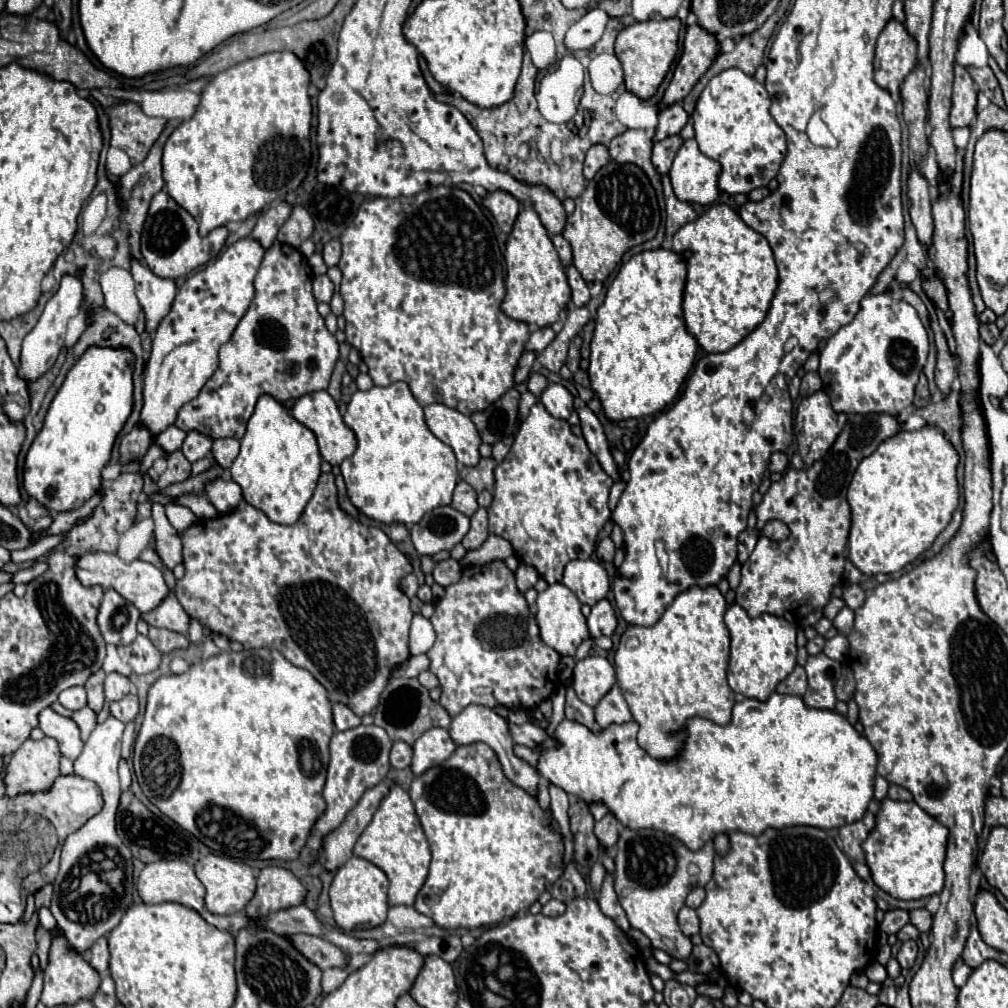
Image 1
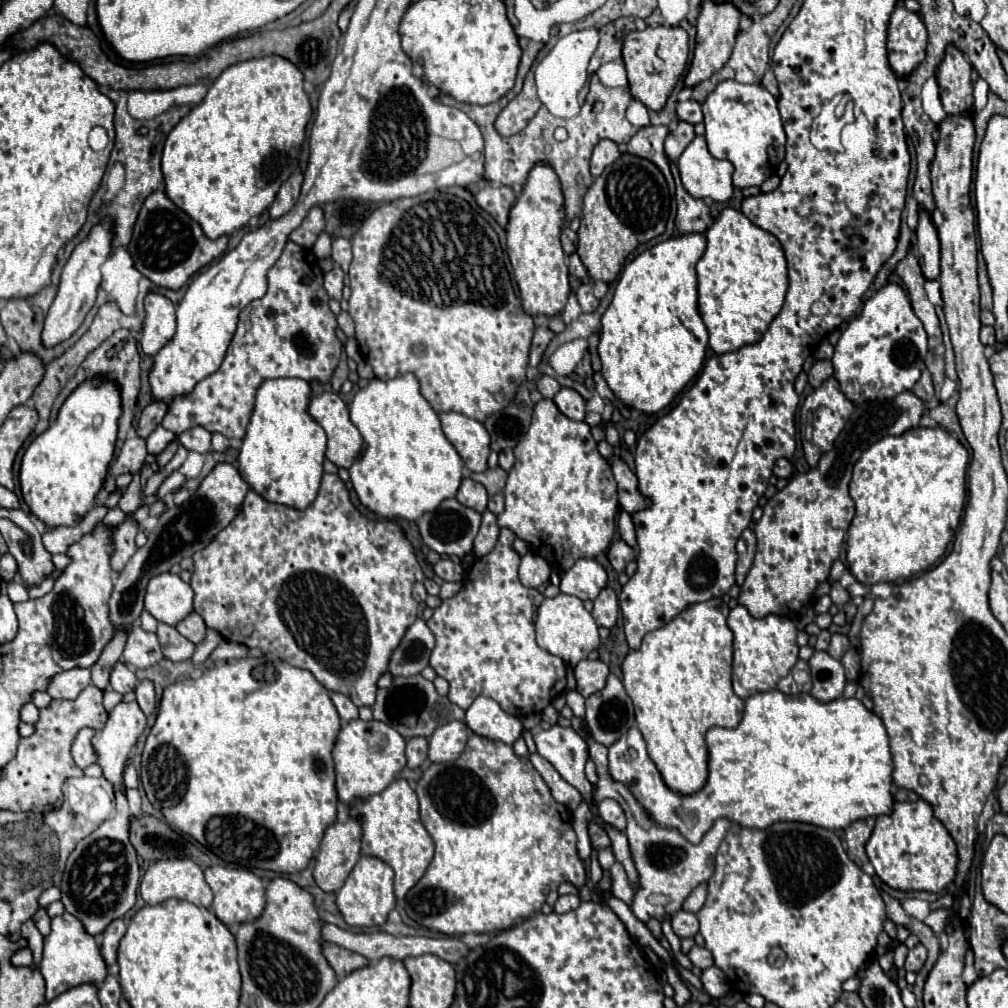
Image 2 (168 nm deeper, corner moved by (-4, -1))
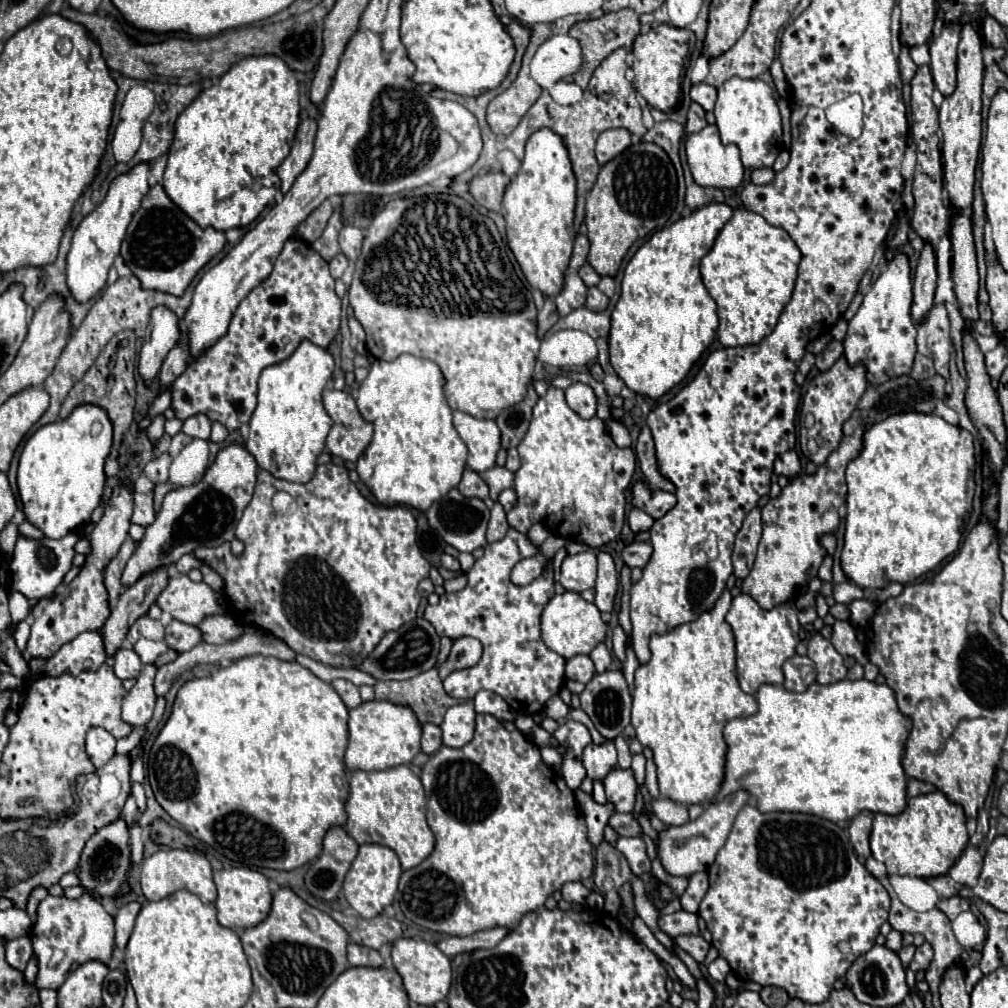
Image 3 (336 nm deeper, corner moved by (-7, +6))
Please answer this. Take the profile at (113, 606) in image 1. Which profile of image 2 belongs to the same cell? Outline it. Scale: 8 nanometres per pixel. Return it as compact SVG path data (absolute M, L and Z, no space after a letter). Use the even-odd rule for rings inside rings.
M219 464L209 476L201 482L195 496L191 496L181 506L171 506L159 518L157 528L147 536L147 544L135 552L131 562L121 570L119 580L115 582L111 600L109 600L109 618L115 630L129 630L143 612L143 594L147 578L155 574L167 572L173 564L179 564L181 558L193 556L197 550L207 546L211 538L235 518L239 506L243 504L245 494L249 492L249 484L241 478L239 470L233 464Z

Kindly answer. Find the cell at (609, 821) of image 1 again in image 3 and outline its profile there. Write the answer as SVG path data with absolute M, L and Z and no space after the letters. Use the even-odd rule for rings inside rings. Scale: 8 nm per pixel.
M618 765L608 771L604 777L604 789L610 803L614 803L618 813L632 813L638 785L634 781L632 769L620 769Z

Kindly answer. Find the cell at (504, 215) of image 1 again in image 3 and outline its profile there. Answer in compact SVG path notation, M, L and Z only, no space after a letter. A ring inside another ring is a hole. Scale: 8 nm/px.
M486 173L486 175L476 175L470 179L470 193L476 199L476 203L480 203L482 207L486 207L488 211L500 213L502 209L502 195L506 185L510 183L510 177L506 177L504 173Z

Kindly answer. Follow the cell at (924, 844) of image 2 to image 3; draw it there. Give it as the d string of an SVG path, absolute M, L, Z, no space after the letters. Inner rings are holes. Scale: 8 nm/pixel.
M942 791L918 795L908 801L908 809L896 817L876 813L870 847L876 861L886 863L890 873L910 877L936 877L948 873L954 861L968 845L966 815L958 803L952 803Z

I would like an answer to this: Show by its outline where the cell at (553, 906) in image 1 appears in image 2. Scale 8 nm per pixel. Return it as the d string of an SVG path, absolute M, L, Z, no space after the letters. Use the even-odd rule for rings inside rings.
M567 894L567 896L559 896L559 900L555 902L555 906L553 906L553 910L557 912L557 914L567 914L567 912L571 912L575 906L579 906L579 896L573 896L573 894Z

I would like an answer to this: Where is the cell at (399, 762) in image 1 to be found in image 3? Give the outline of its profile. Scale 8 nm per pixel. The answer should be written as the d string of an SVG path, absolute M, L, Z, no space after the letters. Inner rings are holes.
M426 723L422 727L422 751L424 753L436 753L442 747L442 729L434 723Z

